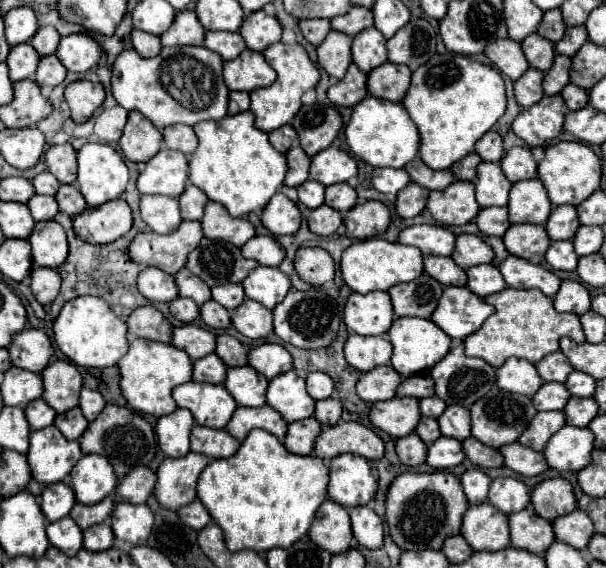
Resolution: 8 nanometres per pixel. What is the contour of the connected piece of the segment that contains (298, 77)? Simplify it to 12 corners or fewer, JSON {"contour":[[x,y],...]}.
{"contour":[[300,44],[264,52],[278,78],[250,92],[256,126],[272,132],[302,108],[320,80]]}

